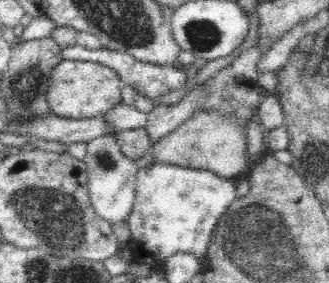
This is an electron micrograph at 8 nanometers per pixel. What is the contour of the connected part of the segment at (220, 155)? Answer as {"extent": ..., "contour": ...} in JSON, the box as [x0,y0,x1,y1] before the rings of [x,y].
{"extent":[152,110,247,179],"contour":[[[197,110],[189,120],[159,139],[152,146],[152,155],[159,163],[208,170],[219,177],[234,179],[247,164],[246,130],[217,111]]]}

